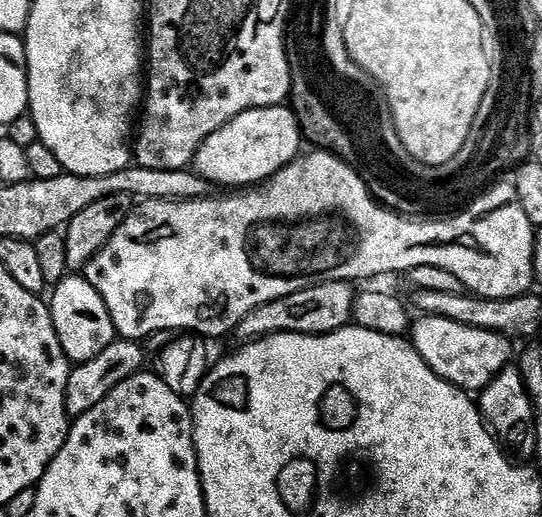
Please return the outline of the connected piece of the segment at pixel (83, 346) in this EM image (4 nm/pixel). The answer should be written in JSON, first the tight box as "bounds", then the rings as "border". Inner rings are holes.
{"bounds":[51,274,118,362],"border":[[[67,274],[56,281],[54,288],[57,289],[53,292],[53,300],[51,299],[57,335],[70,357],[79,362],[103,354],[103,350],[107,350],[107,346],[111,346],[113,341],[118,339],[113,315],[109,312],[103,294],[97,289],[96,283],[88,275],[85,276]]]}

